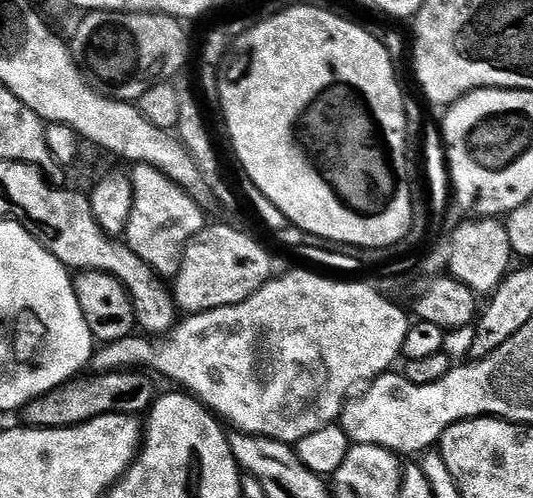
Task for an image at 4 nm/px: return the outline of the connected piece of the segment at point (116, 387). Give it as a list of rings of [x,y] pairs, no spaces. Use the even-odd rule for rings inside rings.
[[[118,370],[76,376],[69,382],[56,385],[47,394],[28,402],[21,411],[22,425],[35,432],[63,430],[66,426],[86,427],[87,422],[95,417],[109,414],[140,415],[151,404],[155,396],[154,377],[148,373]]]

